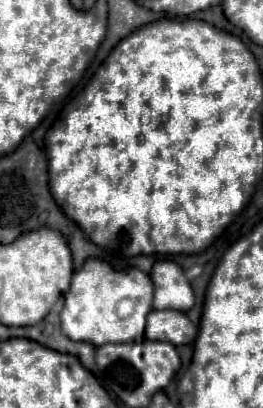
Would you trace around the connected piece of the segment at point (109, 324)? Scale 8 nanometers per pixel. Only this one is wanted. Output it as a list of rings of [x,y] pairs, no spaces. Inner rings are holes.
[[[90,257],[72,277],[72,285],[64,295],[64,309],[60,313],[62,319],[62,333],[72,341],[88,341],[92,345],[104,343],[124,343],[124,341],[144,341],[144,323],[146,315],[152,311],[152,293],[154,285],[148,273],[130,267],[130,269],[116,269],[110,263]]]

